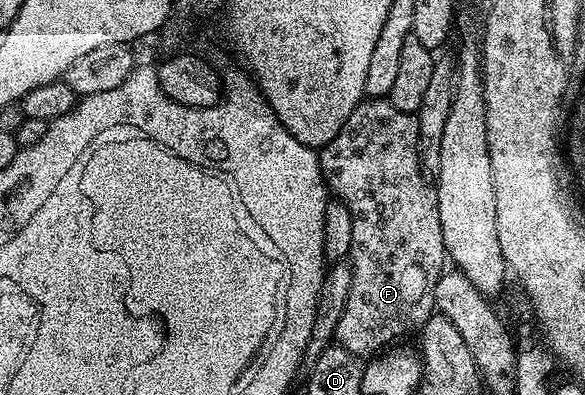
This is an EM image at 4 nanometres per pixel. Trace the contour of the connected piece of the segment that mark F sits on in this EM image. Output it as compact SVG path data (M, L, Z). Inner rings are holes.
M367 98L360 102L357 108L353 108L349 120L345 120L341 132L337 132L337 136L333 136L331 143L318 151L319 163L323 169L323 179L327 182L330 193L349 208L351 219L353 220L353 238L349 255L349 265L353 272L353 288L349 288L345 312L335 329L334 341L338 345L345 347L349 353L355 355L360 360L370 359L384 348L398 343L402 339L399 338L402 334L411 334L414 330L415 333L422 331L424 324L431 319L432 314L436 313L435 289L437 288L437 280L445 272L445 265L443 266L443 262L445 263L443 229L441 228L439 196L436 187L432 183L431 186L427 183L428 175L420 165L419 136L419 119L415 114L401 112L401 108L397 108L389 100Z

